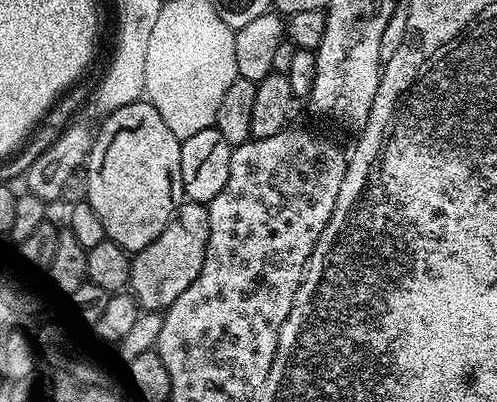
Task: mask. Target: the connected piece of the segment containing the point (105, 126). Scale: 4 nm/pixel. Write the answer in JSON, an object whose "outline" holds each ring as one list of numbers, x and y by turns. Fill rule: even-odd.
{"outline":[[149,101,130,103,117,109,108,119,103,120,98,128,99,136,95,139,95,147,89,151,89,167,95,170,91,179,90,202,94,204,103,217,105,231,112,239,118,239,128,251,138,253,144,251,169,225,184,202,183,173,181,167,181,140,165,125,165,117]]}

